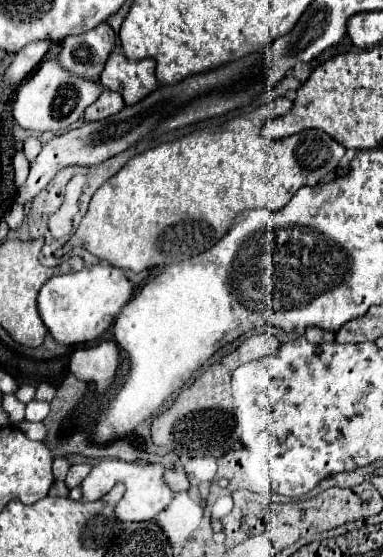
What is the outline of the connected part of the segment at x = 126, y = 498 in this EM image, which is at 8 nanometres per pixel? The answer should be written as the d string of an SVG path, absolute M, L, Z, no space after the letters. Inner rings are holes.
M103 459L91 469L91 473L81 483L83 501L101 499L117 483L125 485L125 495L119 501L119 505L115 507L115 515L119 517L119 521L149 521L149 519L155 519L157 513L163 511L169 505L169 501L173 499L173 491L169 491L167 485L163 483L163 465L149 465L149 463L145 465L145 463L127 463L127 461L121 461L121 459Z

